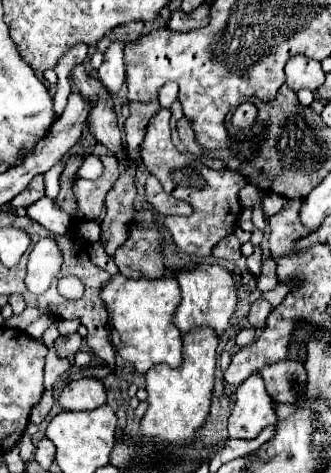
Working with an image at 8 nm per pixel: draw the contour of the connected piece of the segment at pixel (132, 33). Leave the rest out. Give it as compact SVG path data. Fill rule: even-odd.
M129 22L129 24L121 24L117 26L111 34L107 34L99 44L97 44L97 50L103 54L111 42L133 42L141 36L143 32L143 22Z

